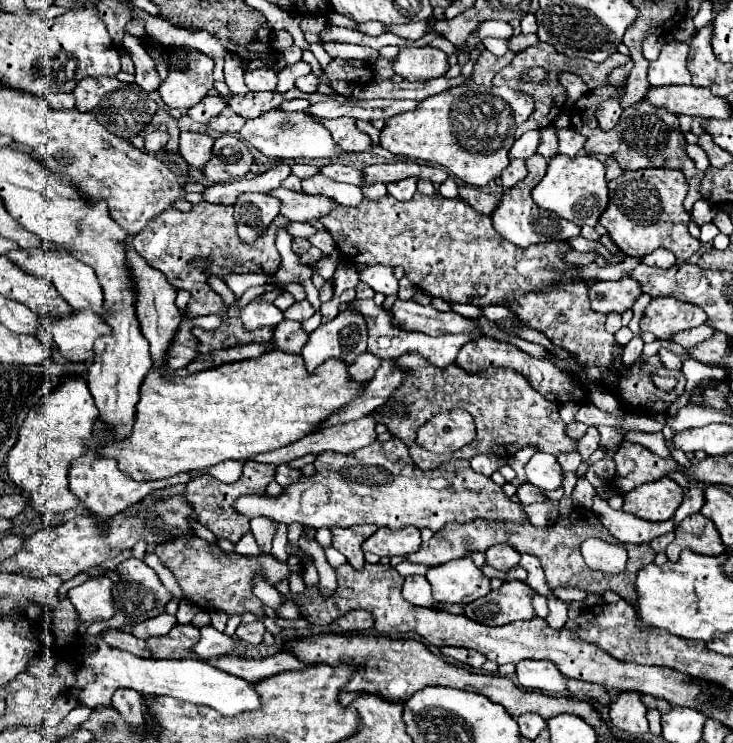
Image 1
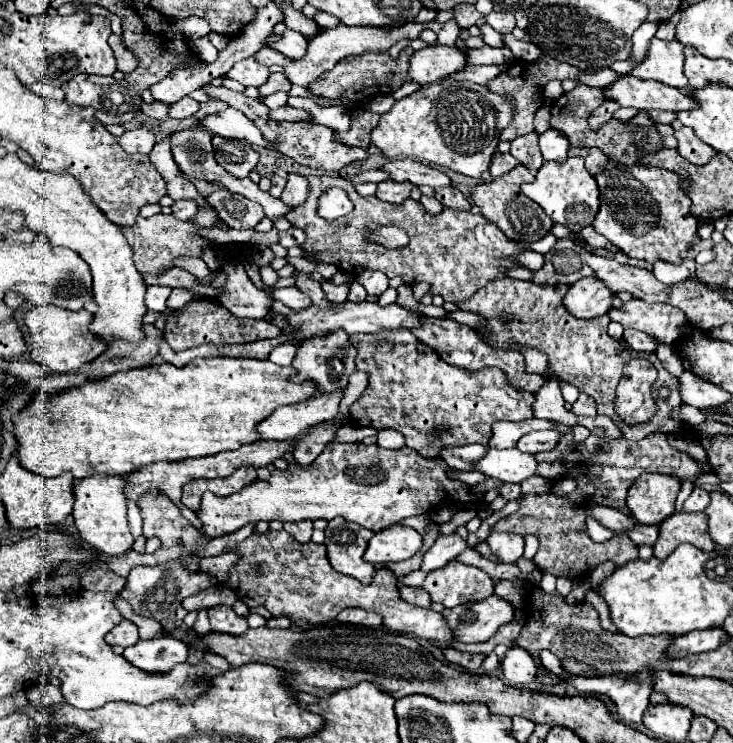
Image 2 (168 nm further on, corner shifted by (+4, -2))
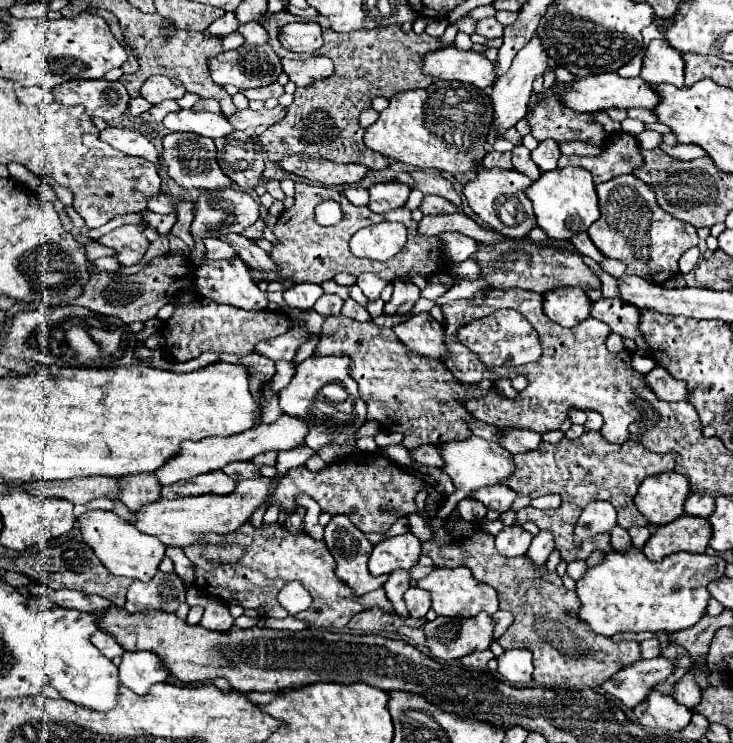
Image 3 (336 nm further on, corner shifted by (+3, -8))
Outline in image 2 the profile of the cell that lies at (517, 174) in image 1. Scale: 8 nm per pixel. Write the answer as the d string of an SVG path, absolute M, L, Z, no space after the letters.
M495 152L493 158L491 158L491 166L489 166L489 174L491 178L499 178L507 172L511 172L519 162L507 152L507 154L501 154L501 152Z

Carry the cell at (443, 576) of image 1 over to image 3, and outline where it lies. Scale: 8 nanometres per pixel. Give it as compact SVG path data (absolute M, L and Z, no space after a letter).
M438 568L432 574L418 580L418 586L432 594L432 610L438 616L468 618L468 616L476 616L482 610L486 610L488 614L494 614L498 610L496 590L492 590L488 584L482 584L476 578L472 578L472 572L464 570L464 568L454 568L454 570L452 568Z

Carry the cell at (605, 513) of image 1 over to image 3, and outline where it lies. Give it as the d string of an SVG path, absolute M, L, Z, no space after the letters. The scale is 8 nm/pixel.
M590 502L576 528L574 528L574 542L582 544L588 538L594 538L602 532L612 532L612 526L616 526L616 510L610 502Z

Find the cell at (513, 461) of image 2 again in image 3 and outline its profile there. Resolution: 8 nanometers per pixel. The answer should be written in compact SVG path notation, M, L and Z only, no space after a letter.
M472 436L468 440L464 440L464 442L450 442L448 446L440 448L440 454L442 454L444 462L446 462L444 472L452 478L452 482L456 486L456 492L450 494L446 498L446 504L444 504L444 508L448 508L450 512L456 508L456 504L460 500L468 498L472 492L476 492L480 488L486 488L486 486L502 484L516 470L514 456L506 448L502 448L496 442L488 442L484 438L478 438L478 436Z

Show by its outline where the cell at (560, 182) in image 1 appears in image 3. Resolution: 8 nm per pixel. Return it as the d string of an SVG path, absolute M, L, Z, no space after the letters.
M558 168L552 172L542 172L542 176L532 182L524 194L534 204L538 226L552 240L570 240L578 232L586 232L600 216L592 174L588 174L588 170L584 168Z

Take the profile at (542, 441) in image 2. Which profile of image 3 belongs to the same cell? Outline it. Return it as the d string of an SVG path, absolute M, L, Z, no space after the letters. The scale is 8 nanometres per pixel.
M502 428L502 440L500 444L508 450L512 450L512 454L524 454L530 450L536 450L542 442L542 436L536 432L528 432L528 430L520 430L520 428Z

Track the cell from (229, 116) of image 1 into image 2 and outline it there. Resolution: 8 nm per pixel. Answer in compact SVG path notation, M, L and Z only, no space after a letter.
M209 100L209 102L201 104L201 108L199 108L199 112L195 114L195 118L197 118L197 120L201 120L203 116L207 116L207 114L215 114L215 112L223 110L225 106L227 106L227 104L225 104L225 102L221 102L221 100Z

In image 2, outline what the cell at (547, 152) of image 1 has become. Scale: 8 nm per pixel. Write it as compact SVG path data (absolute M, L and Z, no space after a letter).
M535 132L519 136L517 140L511 142L511 154L519 160L519 164L527 166L529 170L537 172L543 164L543 156L539 152L539 144L537 144L539 136Z

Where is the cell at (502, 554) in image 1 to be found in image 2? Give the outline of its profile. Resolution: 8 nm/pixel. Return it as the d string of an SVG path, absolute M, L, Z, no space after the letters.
M493 532L487 538L487 544L491 546L491 552L495 552L505 564L513 564L523 556L523 536L511 534L511 532Z

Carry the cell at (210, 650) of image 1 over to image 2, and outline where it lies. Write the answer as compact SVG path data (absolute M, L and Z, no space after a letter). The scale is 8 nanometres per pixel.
M151 638L139 640L135 646L127 648L123 656L147 674L167 674L175 664L185 662L189 648L173 638Z

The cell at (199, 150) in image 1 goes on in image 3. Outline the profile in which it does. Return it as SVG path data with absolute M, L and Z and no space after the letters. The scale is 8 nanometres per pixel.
M172 132L172 134L164 136L162 146L164 146L162 160L164 160L166 172L182 188L216 190L216 188L224 188L224 186L234 184L228 176L222 174L222 170L216 162L216 148L214 148L212 138L204 138L204 136L198 136L198 134L192 134L192 132Z

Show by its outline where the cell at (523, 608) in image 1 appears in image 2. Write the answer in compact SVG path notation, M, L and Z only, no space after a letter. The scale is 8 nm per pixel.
M489 596L483 602L467 602L441 612L453 638L463 644L489 640L499 626L513 620L513 606L507 600Z

